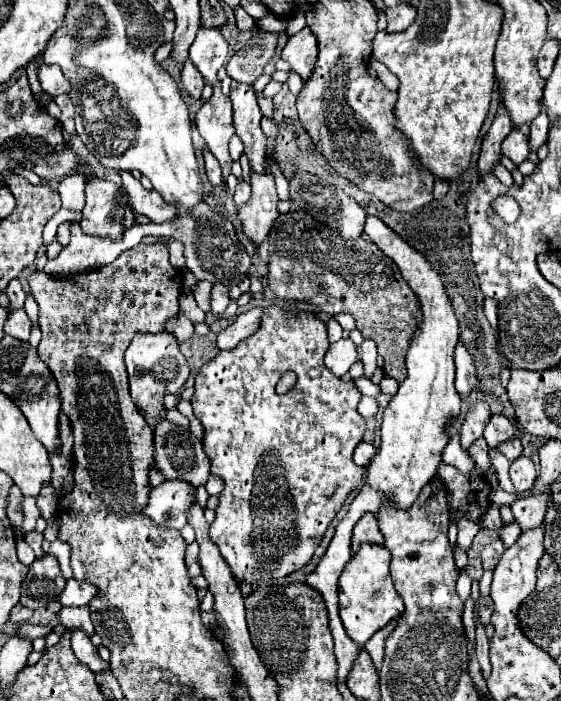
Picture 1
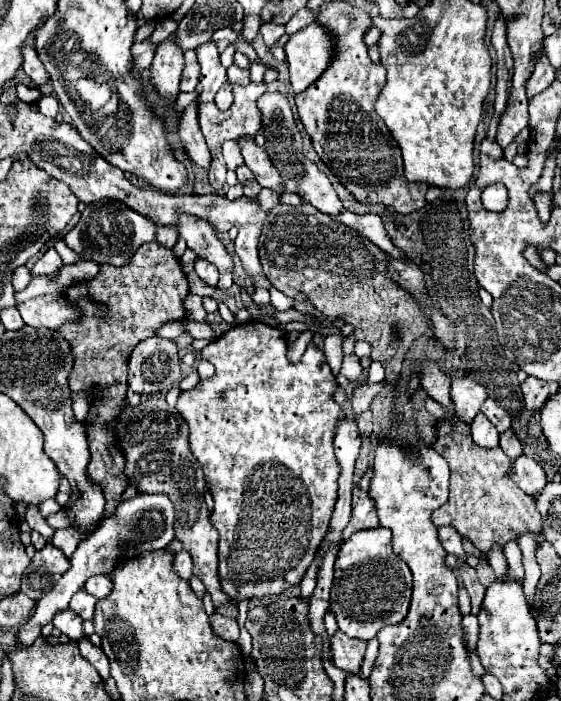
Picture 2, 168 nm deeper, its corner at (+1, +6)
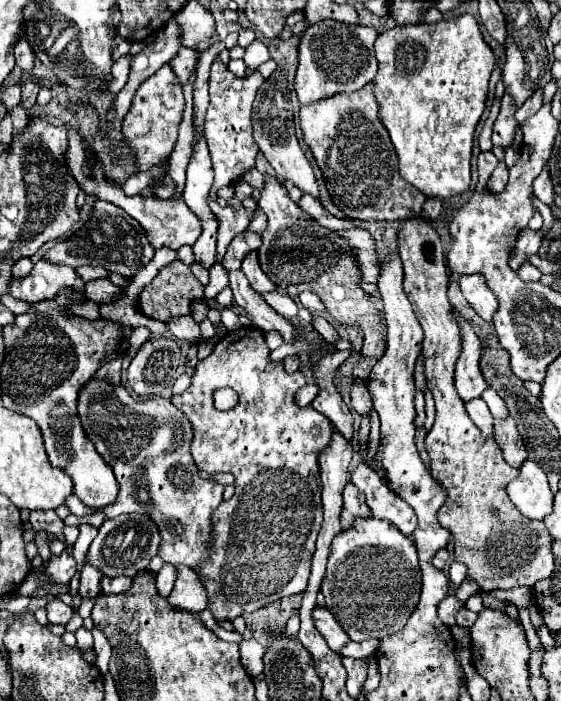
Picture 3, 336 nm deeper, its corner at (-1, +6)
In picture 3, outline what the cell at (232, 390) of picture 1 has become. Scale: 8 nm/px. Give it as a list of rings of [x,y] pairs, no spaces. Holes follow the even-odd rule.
[[[240,328],[236,332],[226,332],[214,346],[214,352],[204,358],[202,362],[196,364],[196,374],[192,376],[192,384],[190,388],[180,394],[180,396],[172,396],[172,404],[184,412],[184,416],[190,420],[192,428],[194,428],[194,438],[192,438],[192,456],[194,456],[194,462],[196,466],[206,472],[206,474],[214,474],[214,472],[230,472],[234,474],[236,478],[236,492],[230,500],[222,502],[214,514],[212,514],[212,536],[214,536],[214,544],[212,544],[212,552],[210,552],[210,560],[200,568],[200,574],[198,578],[202,580],[202,584],[206,586],[206,592],[208,592],[208,598],[210,598],[210,612],[214,614],[216,620],[232,620],[236,616],[242,616],[244,612],[254,612],[262,606],[268,606],[280,598],[286,598],[286,596],[292,596],[292,594],[300,594],[306,590],[306,584],[308,584],[308,576],[310,576],[310,556],[314,554],[314,544],[316,544],[316,536],[320,532],[320,526],[322,526],[322,496],[320,496],[320,466],[318,466],[318,456],[322,450],[326,450],[330,446],[330,440],[332,440],[332,434],[334,434],[334,428],[330,424],[330,420],[326,416],[322,416],[318,410],[314,410],[314,406],[306,406],[306,408],[300,408],[294,400],[296,392],[306,384],[306,376],[296,370],[292,374],[288,374],[284,370],[284,364],[282,362],[274,362],[270,360],[270,348],[266,346],[264,342],[264,334],[256,328]],[[224,386],[230,386],[238,392],[238,404],[228,410],[228,412],[218,412],[212,404],[212,392],[216,388],[224,388]]]

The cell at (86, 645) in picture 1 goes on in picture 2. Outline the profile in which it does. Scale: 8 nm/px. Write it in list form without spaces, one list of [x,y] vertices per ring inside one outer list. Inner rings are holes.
[[[66,608],[64,612],[56,612],[52,624],[54,624],[62,634],[66,634],[70,640],[74,640],[74,642],[84,636],[84,632],[82,632],[82,620],[80,620],[80,616],[76,616],[76,612],[72,612],[70,608]]]

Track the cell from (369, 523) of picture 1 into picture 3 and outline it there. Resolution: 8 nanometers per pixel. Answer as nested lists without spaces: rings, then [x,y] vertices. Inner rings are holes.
[[[352,482],[346,484],[344,492],[344,508],[342,508],[342,530],[348,530],[354,526],[356,518],[370,518],[372,512],[362,496],[362,492],[358,492],[358,488],[354,488]]]

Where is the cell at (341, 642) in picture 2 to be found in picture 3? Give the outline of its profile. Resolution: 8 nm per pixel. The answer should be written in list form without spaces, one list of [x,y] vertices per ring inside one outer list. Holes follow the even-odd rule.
[[[314,608],[312,612],[314,616],[314,624],[318,628],[318,632],[326,638],[328,646],[334,650],[334,652],[342,652],[342,648],[350,642],[350,636],[346,636],[346,632],[342,630],[342,626],[334,620],[334,616],[324,610],[324,608]]]

